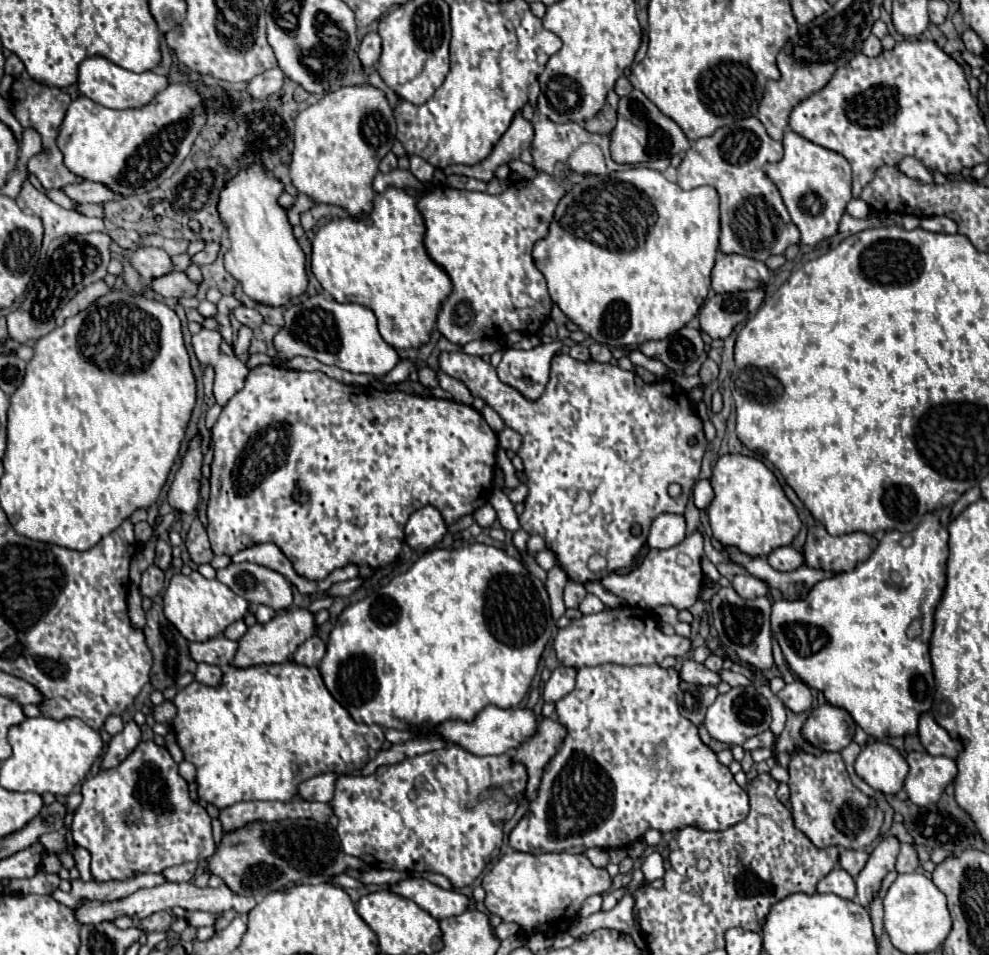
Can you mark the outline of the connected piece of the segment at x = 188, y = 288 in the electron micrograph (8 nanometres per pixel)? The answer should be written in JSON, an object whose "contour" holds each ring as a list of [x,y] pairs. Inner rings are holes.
{"contour":[[[167,273],[159,279],[151,279],[149,289],[159,293],[161,297],[193,297],[197,293],[197,285],[189,281],[185,273]]]}

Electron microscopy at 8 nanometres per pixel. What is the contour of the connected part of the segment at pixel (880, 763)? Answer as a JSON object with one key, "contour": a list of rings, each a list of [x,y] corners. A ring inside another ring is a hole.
{"contour":[[[875,741],[865,745],[857,755],[855,773],[875,791],[895,795],[903,789],[909,767],[895,747]]]}

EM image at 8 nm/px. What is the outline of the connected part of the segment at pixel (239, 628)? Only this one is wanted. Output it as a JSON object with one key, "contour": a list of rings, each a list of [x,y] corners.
{"contour":[[[237,621],[237,623],[233,623],[233,625],[229,625],[227,629],[225,629],[225,637],[227,639],[231,639],[231,641],[239,641],[243,635],[245,635],[245,631],[247,631],[247,627],[245,627],[245,623],[243,621]]]}

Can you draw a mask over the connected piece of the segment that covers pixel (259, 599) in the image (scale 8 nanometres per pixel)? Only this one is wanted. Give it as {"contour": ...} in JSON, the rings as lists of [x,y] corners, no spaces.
{"contour":[[[231,563],[217,571],[217,579],[255,605],[269,605],[279,611],[287,609],[293,601],[291,583],[257,563]]]}

